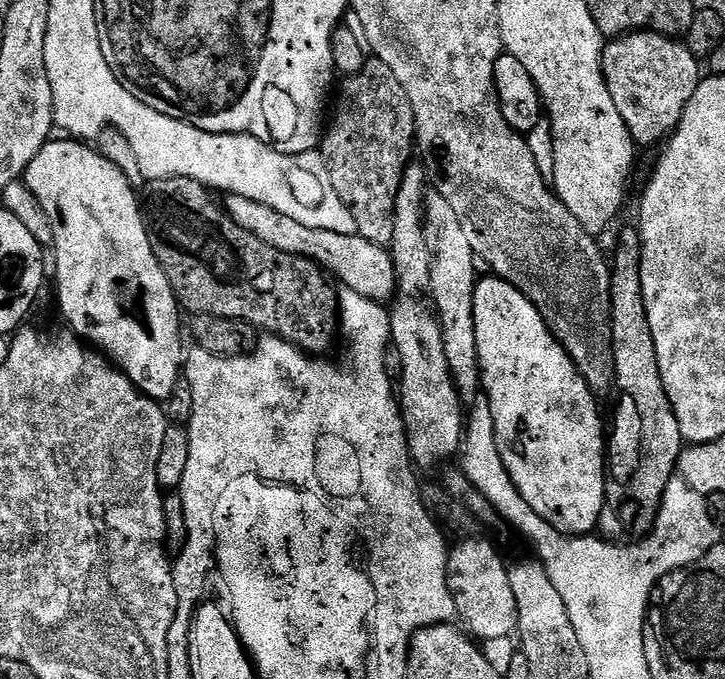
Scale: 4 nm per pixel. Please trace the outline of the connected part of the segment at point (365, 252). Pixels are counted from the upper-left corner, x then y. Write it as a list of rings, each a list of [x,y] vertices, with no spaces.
[[[229,195],[225,200],[228,201],[223,201],[222,207],[235,224],[250,230],[250,234],[262,238],[262,242],[274,246],[274,250],[315,260],[341,285],[344,283],[343,287],[347,291],[357,292],[367,300],[377,302],[391,301],[397,295],[396,267],[387,247],[376,245],[359,234],[342,234],[334,230],[314,230],[310,226],[302,226],[302,222],[294,222],[294,218],[286,218],[286,214],[278,214],[278,210],[250,198]]]

